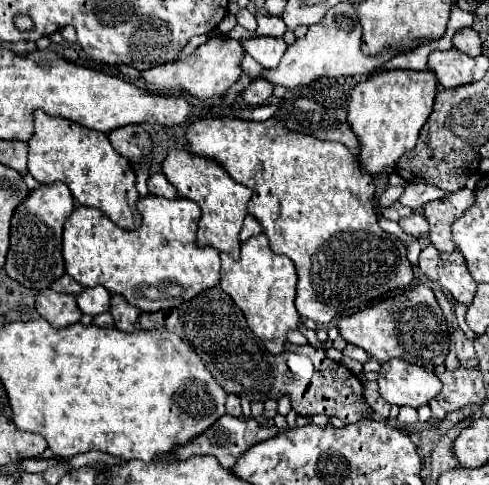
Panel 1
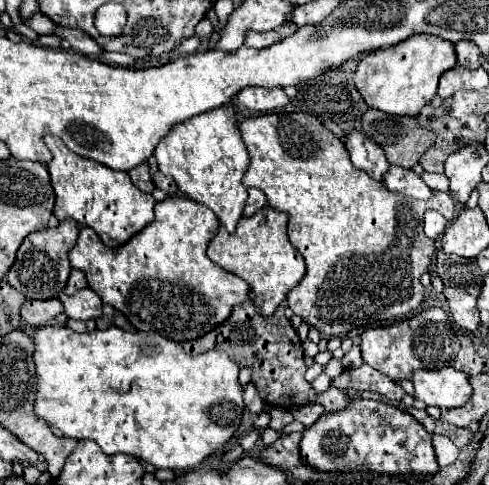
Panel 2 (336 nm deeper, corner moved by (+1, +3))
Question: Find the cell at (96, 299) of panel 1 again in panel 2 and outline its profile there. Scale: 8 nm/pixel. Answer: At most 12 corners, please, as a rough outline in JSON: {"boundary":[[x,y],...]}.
{"boundary":[[91,288],[61,296],[65,314],[75,320],[101,316],[101,298]]}

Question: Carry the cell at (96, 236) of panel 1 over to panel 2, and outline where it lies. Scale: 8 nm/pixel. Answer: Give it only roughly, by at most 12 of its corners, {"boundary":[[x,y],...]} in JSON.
{"boundary":[[169,196],[71,266],[141,332],[213,330],[249,286],[207,258],[217,216]]}

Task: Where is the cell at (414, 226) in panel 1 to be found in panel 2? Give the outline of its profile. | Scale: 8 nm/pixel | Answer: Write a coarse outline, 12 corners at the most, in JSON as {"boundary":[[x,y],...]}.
{"boundary":[[391,166],[385,186],[413,200],[431,200],[431,190],[413,170]]}

